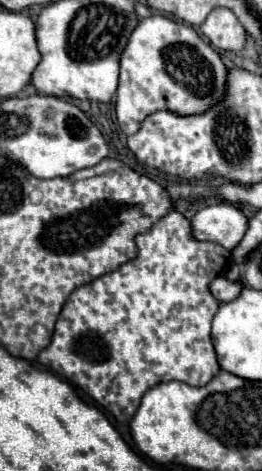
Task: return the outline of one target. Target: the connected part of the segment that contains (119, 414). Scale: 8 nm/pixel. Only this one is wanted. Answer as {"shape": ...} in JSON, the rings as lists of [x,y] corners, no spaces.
{"shape":[[[170,211],[148,231],[136,235],[136,247],[136,259],[78,287],[68,297],[58,315],[50,345],[38,353],[42,367],[80,387],[122,423],[134,417],[142,395],[150,387],[172,379],[200,387],[220,371],[210,341],[210,323],[220,303],[208,293],[208,281],[222,275],[232,257],[222,245],[192,241],[188,237],[188,219],[176,211]]]}

